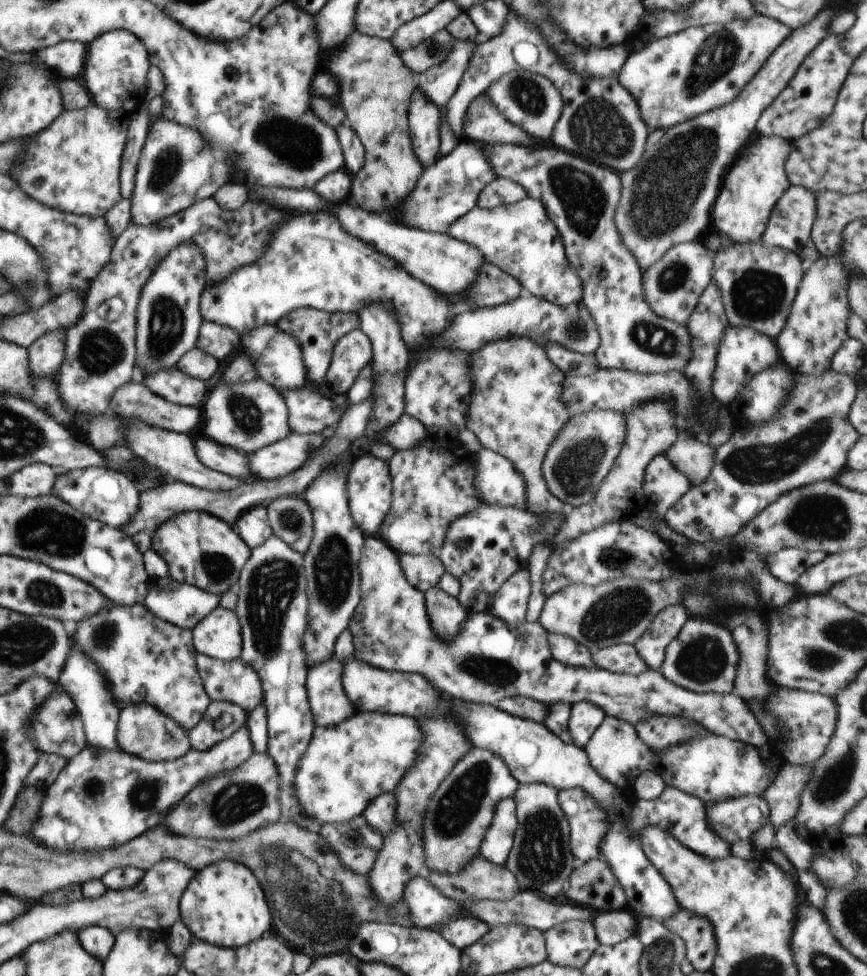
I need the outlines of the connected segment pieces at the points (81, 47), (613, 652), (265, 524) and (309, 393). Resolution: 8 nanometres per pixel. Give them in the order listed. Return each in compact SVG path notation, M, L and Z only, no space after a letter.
M64 41L34 54L62 78L74 79L83 72L87 58L87 45L80 41Z
M620 643L591 653L593 663L613 673L640 674L650 670L634 645Z
M265 504L249 508L234 522L234 528L248 548L260 546L273 535Z
M308 387L287 392L286 395L282 396L287 404L288 424L292 433L310 435L312 433L322 433L322 430L328 428L328 426L335 428L340 422L342 415L347 411L346 405L337 405L330 397L325 397L324 395L318 396L318 392Z

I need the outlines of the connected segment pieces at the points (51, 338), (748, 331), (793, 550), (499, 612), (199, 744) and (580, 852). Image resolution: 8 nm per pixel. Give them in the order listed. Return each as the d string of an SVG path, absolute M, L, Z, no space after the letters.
M56 329L45 332L36 342L30 344L30 368L36 376L56 374L65 357L65 340L67 333Z
M726 327L723 339L718 347L716 366L713 374L714 386L712 392L714 398L721 404L732 404L737 396L747 386L752 377L758 375L764 369L770 369L776 364L782 364L779 350L775 341L769 336L754 330L753 328Z
M788 547L769 554L767 564L770 572L782 582L796 585L798 577L811 566L818 564L827 554L824 551L807 551L798 547Z
M521 568L498 589L490 612L508 624L523 623L530 595L531 574L528 568Z
M211 701L200 722L188 731L192 749L205 751L247 723L247 713L228 701Z
M562 789L557 797L569 824L570 850L577 863L600 858L600 845L609 829L607 810L584 789Z

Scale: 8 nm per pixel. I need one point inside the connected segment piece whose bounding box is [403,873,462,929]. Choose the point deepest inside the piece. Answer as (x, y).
(428, 906)

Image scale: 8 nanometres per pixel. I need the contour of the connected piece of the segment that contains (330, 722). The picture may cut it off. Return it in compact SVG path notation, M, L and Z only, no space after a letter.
M334 656L325 663L308 667L305 687L318 727L336 726L354 714L355 708L340 684L342 667L343 663Z

